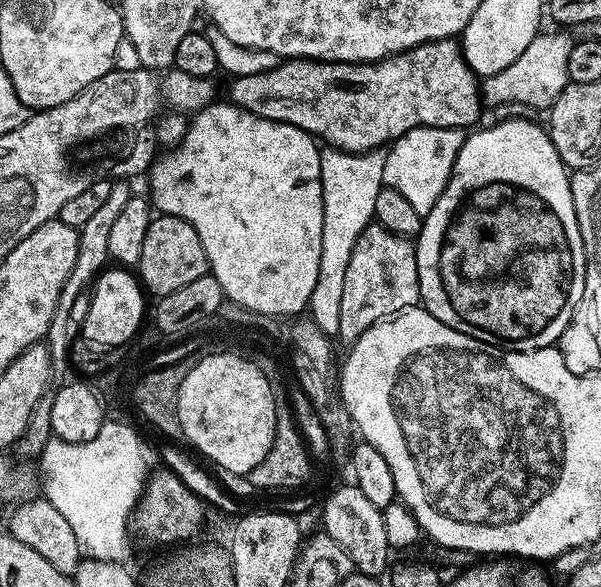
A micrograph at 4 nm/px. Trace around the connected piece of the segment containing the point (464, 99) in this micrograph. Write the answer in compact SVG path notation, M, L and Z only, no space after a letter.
M457 38L416 45L374 63L319 63L313 59L287 59L270 71L240 75L231 83L234 84L230 87L229 102L240 109L256 113L256 117L296 125L314 136L315 140L351 153L385 148L417 127L470 129L484 112L479 76L464 61L462 44Z

